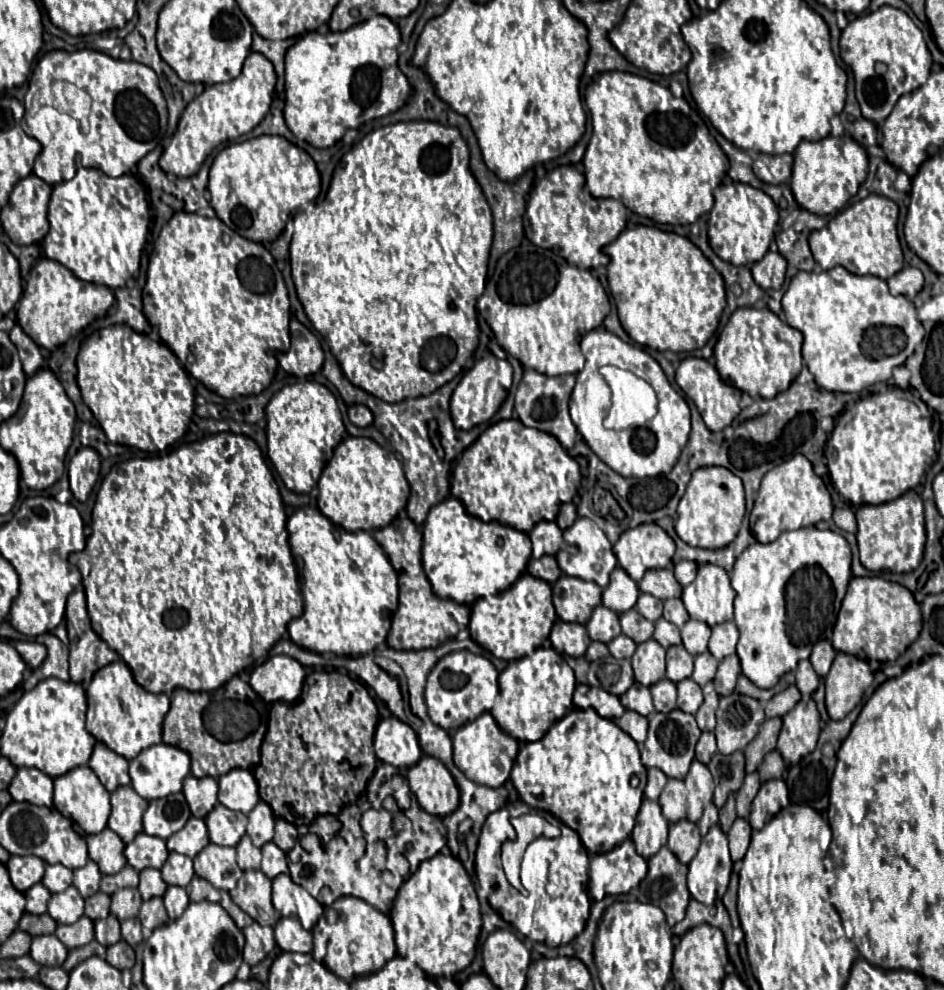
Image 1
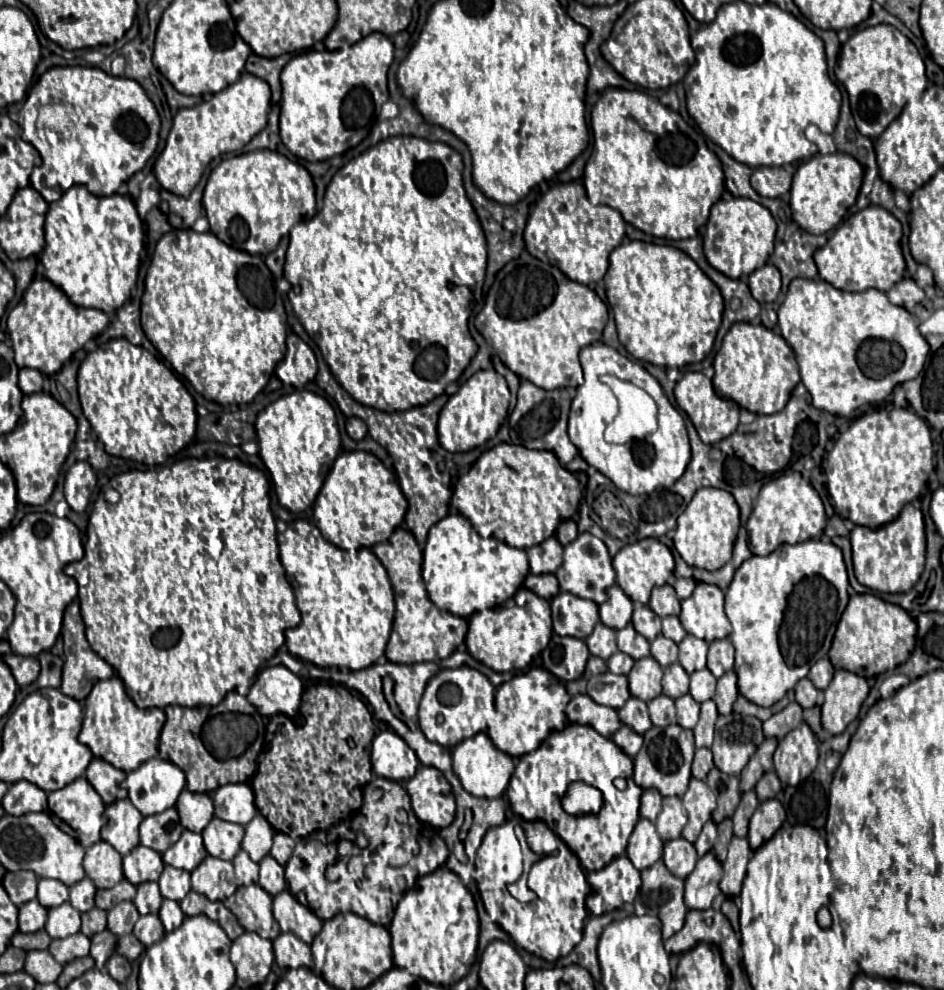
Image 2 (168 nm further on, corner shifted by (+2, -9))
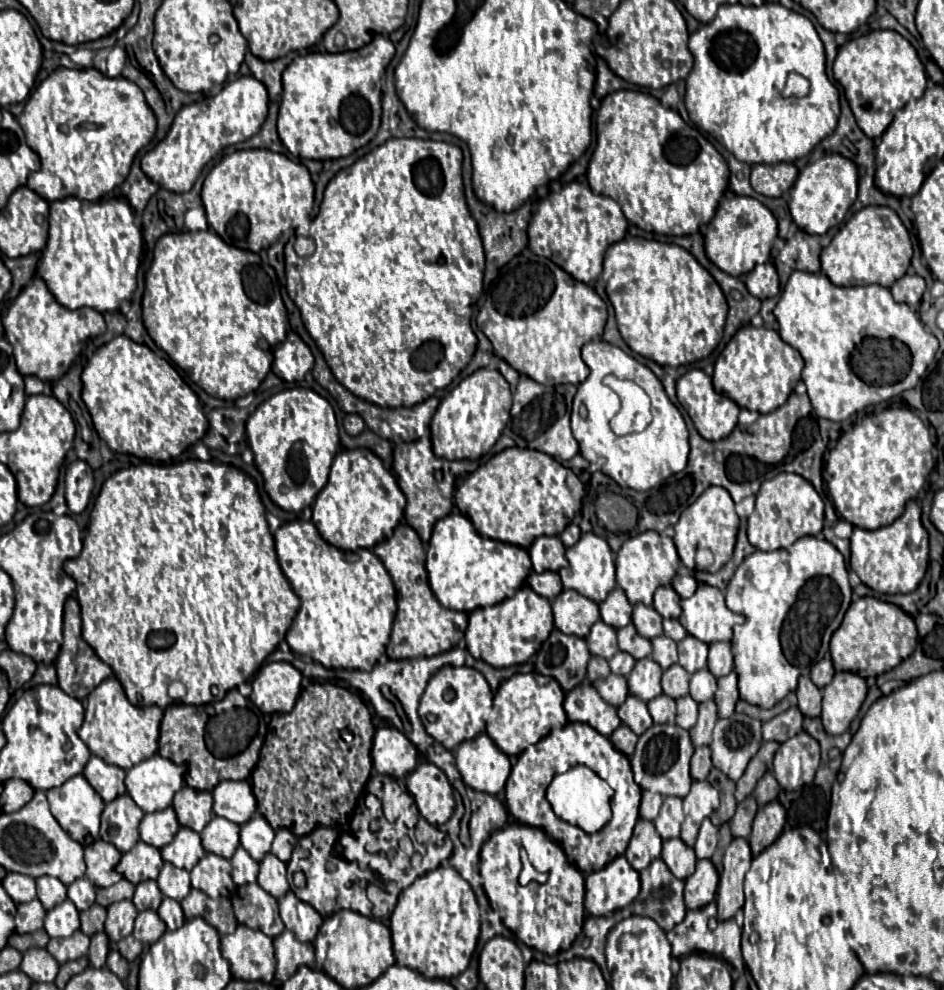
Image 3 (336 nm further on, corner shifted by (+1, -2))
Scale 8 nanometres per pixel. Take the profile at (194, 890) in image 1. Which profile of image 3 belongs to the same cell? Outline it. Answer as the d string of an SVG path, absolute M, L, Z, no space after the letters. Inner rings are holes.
M190 890L190 894L182 900L182 910L184 910L186 920L188 918L204 916L204 912L206 912L206 900L208 900L208 896L202 894L200 890Z

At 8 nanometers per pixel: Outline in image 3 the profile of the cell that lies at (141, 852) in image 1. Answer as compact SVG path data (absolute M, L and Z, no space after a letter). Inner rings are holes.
M138 840L130 852L122 854L118 872L132 884L140 884L142 880L156 880L162 864L164 860L160 856L160 850Z

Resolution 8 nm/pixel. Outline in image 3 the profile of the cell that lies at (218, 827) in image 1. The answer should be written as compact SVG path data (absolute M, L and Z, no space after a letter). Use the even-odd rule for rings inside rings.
M214 816L214 820L210 820L210 824L200 832L202 846L206 852L230 860L234 856L236 848L240 846L238 832L240 832L238 824L226 820L226 818Z

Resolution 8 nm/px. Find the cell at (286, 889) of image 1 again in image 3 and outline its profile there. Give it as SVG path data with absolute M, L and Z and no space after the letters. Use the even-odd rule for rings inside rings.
M288 892L278 902L280 902L280 916L282 916L286 928L292 930L298 936L298 940L314 942L316 932L322 924L322 916L314 908L310 908L308 904L298 900L294 896L294 892Z

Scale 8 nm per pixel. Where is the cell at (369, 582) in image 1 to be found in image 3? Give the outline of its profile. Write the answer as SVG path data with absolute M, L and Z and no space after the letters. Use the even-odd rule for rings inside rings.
M294 520L280 526L274 534L274 540L280 568L292 590L300 598L298 614L294 616L292 626L286 632L290 650L298 656L308 656L314 662L320 662L324 668L370 670L386 650L396 614L396 588L380 558L364 548L356 552L342 552L324 542L316 526L304 520Z

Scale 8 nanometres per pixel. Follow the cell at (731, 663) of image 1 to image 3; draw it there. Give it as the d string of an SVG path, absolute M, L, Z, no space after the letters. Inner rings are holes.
M730 672L728 676L718 678L718 690L716 690L716 704L718 704L718 716L730 718L734 714L734 706L738 702L738 686L736 686L736 672Z

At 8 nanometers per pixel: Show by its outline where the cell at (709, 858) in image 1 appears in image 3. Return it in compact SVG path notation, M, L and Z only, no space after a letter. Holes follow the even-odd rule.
M698 860L696 872L690 878L686 878L684 882L686 882L684 900L686 900L688 910L702 908L716 898L718 872L710 860Z

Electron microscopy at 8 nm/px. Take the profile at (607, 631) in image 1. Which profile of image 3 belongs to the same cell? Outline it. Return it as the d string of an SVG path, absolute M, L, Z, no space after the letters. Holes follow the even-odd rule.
M598 620L590 634L586 636L586 644L588 644L588 650L594 654L594 656L602 656L606 660L610 660L616 652L618 652L618 642L616 642L616 630L608 624L604 624L602 620Z

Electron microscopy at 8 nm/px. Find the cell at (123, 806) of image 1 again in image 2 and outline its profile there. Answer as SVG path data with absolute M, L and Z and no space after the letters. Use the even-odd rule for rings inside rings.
M117 799L117 803L105 809L107 825L101 829L101 839L111 843L121 855L127 855L139 845L139 823L143 815L129 803L129 799Z

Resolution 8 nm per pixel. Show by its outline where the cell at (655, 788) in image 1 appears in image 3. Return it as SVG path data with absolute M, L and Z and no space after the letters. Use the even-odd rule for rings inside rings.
M642 792L642 804L640 804L640 818L644 820L656 820L658 812L660 812L660 806L662 806L662 796L660 794L654 794L654 792Z

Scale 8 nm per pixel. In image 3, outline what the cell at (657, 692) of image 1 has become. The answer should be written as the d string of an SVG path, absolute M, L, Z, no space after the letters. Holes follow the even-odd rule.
M660 694L648 702L648 712L654 724L672 724L676 718L676 702L670 696Z

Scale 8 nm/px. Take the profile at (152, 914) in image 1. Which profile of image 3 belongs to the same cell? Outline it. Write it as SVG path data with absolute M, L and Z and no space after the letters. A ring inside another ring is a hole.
M154 910L138 914L134 924L134 938L138 938L142 944L154 944L164 932L166 924L160 920L160 916Z

